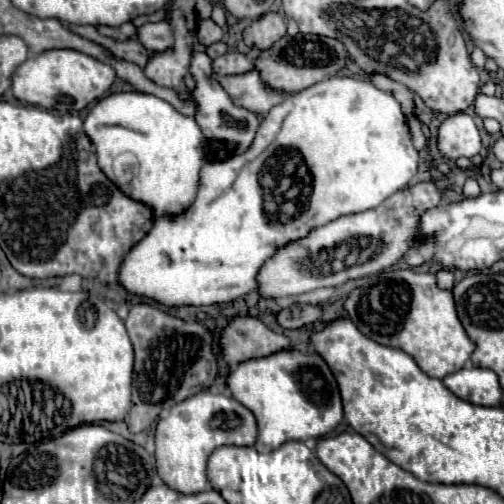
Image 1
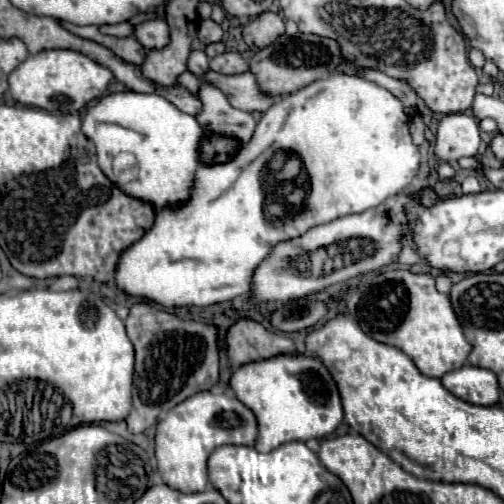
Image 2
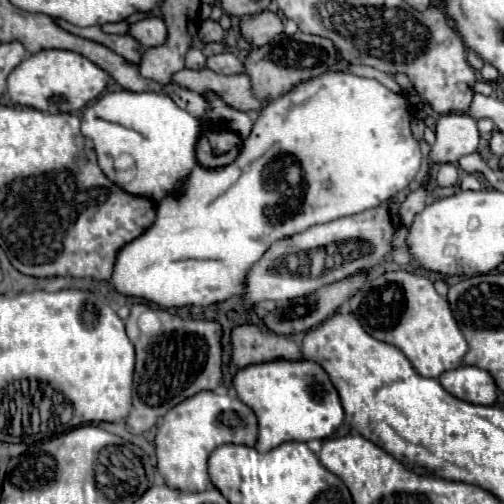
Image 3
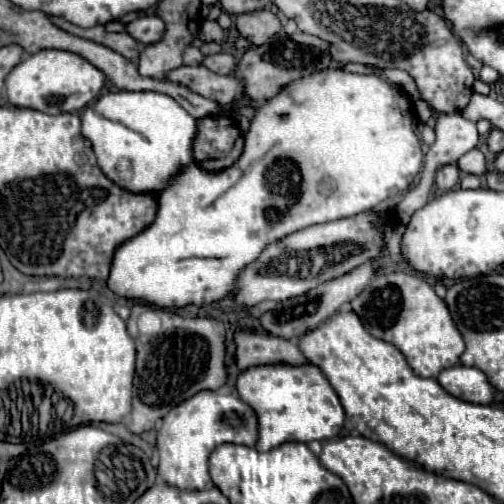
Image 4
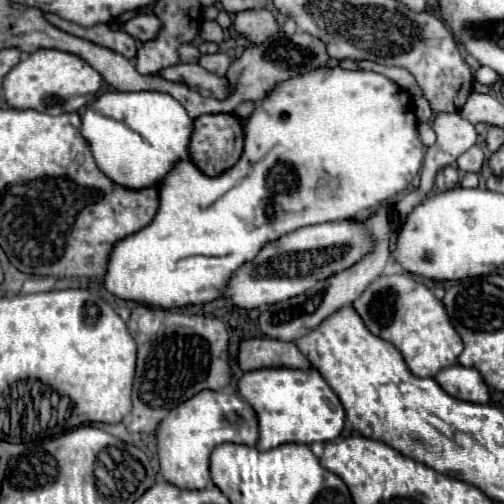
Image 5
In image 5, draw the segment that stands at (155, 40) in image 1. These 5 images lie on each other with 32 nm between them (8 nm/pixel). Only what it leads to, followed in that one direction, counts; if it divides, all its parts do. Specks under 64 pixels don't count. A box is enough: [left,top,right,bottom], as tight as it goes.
[122,14,160,42]

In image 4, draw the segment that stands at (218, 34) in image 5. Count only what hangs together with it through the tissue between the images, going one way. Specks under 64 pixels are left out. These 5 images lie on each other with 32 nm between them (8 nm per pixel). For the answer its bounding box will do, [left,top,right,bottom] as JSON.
[200,20,224,42]

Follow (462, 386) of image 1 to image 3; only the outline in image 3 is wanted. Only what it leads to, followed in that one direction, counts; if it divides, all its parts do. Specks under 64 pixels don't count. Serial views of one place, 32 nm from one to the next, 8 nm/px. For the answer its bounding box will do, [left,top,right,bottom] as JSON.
[438,366,496,404]

